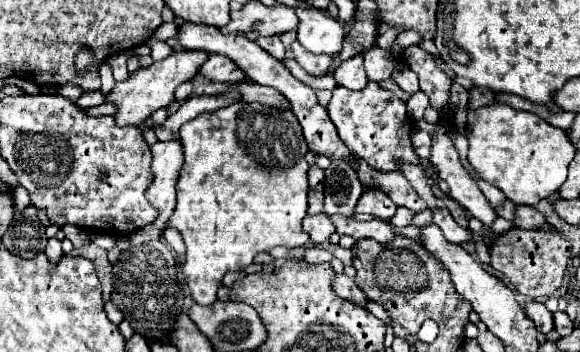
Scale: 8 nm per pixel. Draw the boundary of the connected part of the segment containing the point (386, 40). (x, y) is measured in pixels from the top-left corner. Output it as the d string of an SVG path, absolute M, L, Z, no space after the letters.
M389 27L381 32L377 39L377 45L382 49L389 50L394 40L402 31L399 27Z

